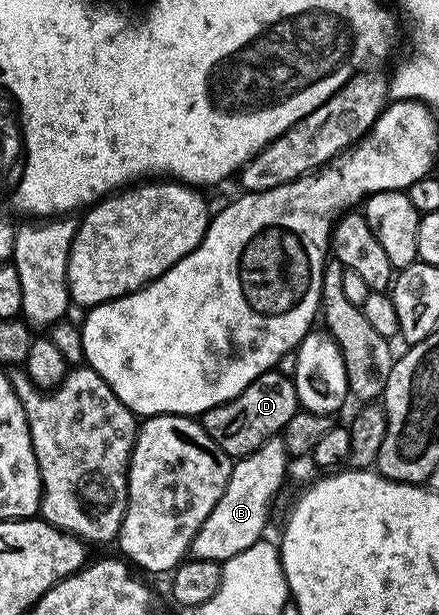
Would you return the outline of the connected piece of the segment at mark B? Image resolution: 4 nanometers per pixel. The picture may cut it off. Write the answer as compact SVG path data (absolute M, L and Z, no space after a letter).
M280 435L271 437L250 455L239 458L230 471L222 499L214 503L214 511L206 515L206 523L202 523L202 527L198 527L198 535L194 535L191 556L223 563L226 559L234 559L234 555L241 551L246 551L246 547L254 547L254 543L265 536L268 512L272 509L276 492L284 485L288 464L288 449Z

